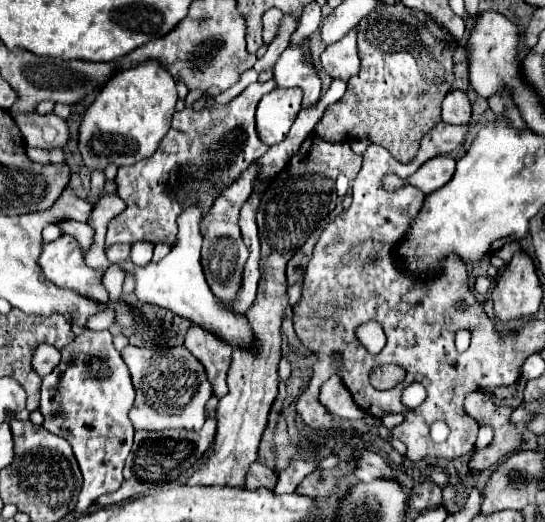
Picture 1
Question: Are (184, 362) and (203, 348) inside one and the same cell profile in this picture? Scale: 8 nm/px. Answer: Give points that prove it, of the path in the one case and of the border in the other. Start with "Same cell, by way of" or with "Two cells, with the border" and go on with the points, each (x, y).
Two cells, with the border (184, 346), (204, 366), (208, 381), (211, 383), (212, 386), (213, 396)

